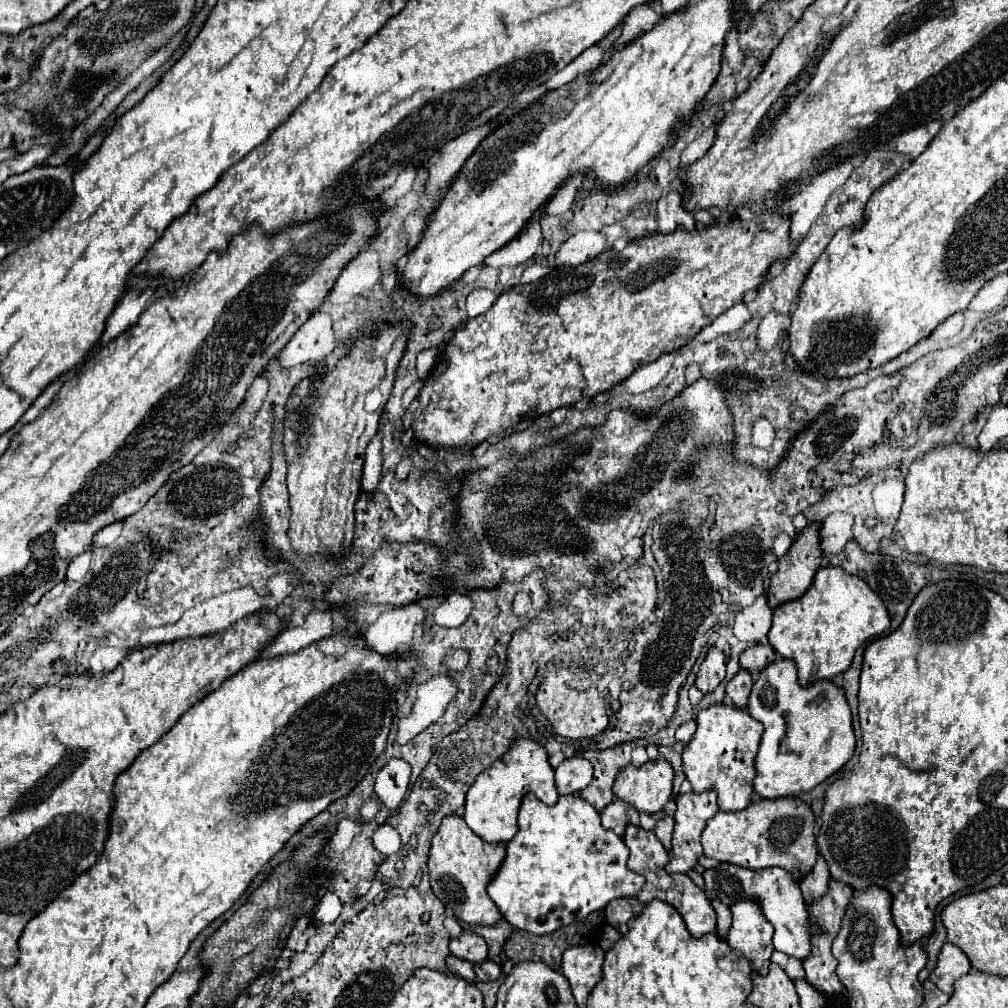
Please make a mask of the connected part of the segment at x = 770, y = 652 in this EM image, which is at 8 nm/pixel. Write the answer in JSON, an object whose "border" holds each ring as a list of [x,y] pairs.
{"border":[[[752,645],[740,655],[740,667],[750,673],[758,673],[774,659],[776,659],[776,653],[770,645]]]}

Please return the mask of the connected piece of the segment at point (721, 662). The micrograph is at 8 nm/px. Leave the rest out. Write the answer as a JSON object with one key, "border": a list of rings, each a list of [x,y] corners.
{"border":[[[710,647],[706,653],[706,659],[700,665],[696,687],[702,693],[712,693],[722,683],[724,675],[726,675],[726,655],[720,649]]]}

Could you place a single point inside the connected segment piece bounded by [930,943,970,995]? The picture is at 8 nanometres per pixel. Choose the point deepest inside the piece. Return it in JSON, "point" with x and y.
{"point":[952,962]}

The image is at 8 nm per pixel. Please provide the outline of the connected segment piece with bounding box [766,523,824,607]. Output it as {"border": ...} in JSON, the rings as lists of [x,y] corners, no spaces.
{"border":[[[810,523],[796,535],[788,553],[778,559],[778,571],[772,575],[770,587],[768,587],[768,593],[766,593],[770,607],[778,607],[786,601],[798,599],[810,587],[810,583],[814,579],[814,573],[822,565],[822,559],[824,559],[824,553],[820,551],[820,525]]]}

